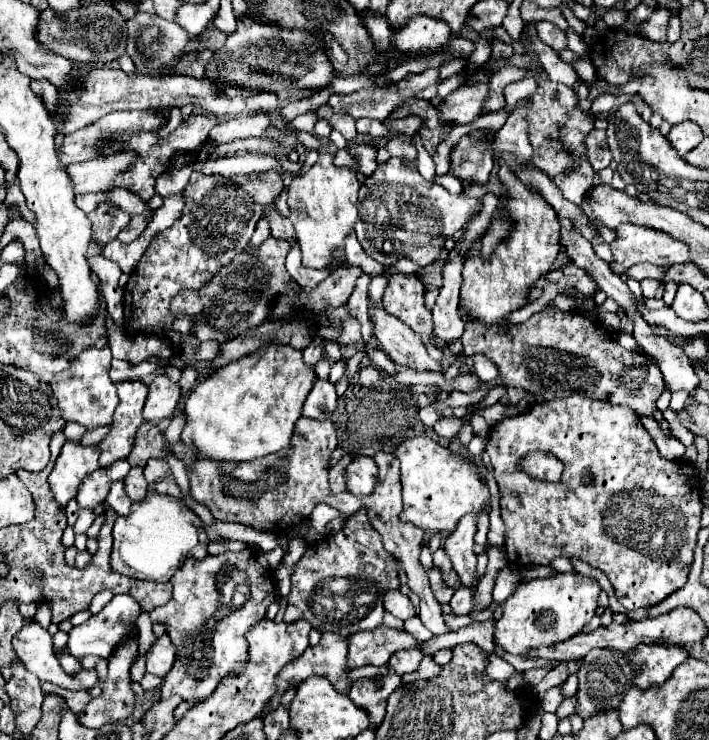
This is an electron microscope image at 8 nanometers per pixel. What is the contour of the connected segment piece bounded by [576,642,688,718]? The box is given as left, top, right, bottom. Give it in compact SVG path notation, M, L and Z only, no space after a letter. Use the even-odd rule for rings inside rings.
M654 642L654 644L640 644L634 650L628 652L614 652L614 650L594 650L588 652L586 658L582 660L582 668L578 672L580 688L578 688L578 708L576 714L586 718L592 716L594 712L600 710L610 710L618 708L622 702L622 696L630 688L650 688L652 684L664 684L674 668L682 664L688 658L688 650L678 646L678 644L664 644L664 642Z

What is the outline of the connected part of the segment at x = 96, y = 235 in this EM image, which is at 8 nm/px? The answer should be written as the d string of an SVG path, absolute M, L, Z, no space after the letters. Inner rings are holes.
M102 202L96 210L88 214L88 218L92 223L92 238L90 238L90 246L88 246L88 258L92 258L92 256L102 252L102 248L108 240L116 238L116 234L128 224L131 216L128 212L120 210L118 206L114 206L112 202Z

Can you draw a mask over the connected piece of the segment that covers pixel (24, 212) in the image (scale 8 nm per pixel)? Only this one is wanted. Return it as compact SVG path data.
M18 184L7 187L7 194L4 203L8 206L16 206L20 211L22 218L34 226L37 224L35 215L28 209L26 200Z

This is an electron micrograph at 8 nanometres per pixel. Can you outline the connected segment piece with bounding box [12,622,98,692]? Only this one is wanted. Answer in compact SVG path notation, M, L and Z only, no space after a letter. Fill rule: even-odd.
M36 622L24 624L24 628L12 640L16 656L24 662L24 666L34 672L40 680L52 682L66 690L92 690L98 684L98 672L78 670L76 674L66 674L52 652L52 636Z

